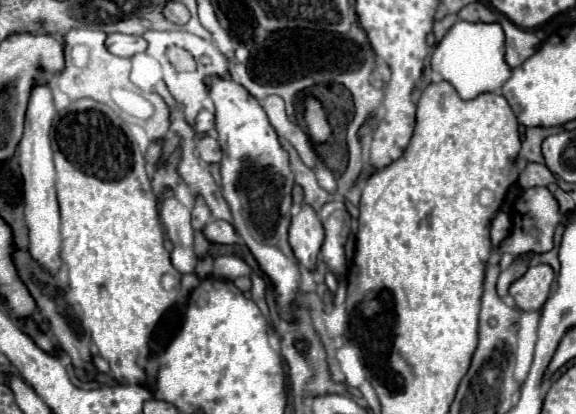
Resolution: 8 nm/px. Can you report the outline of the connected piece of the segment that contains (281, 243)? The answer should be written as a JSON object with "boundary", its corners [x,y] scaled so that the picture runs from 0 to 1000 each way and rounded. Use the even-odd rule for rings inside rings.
{"boundary":[[[358,188],[358,208],[365,208],[365,237],[375,256],[375,319],[385,353],[382,420],[389,483],[403,507],[410,560],[420,570],[451,652],[479,696],[486,763],[503,773],[503,729],[514,725],[521,686],[517,638],[500,589],[510,454],[503,377],[490,357],[462,266],[420,203],[406,198],[403,188]]]}

